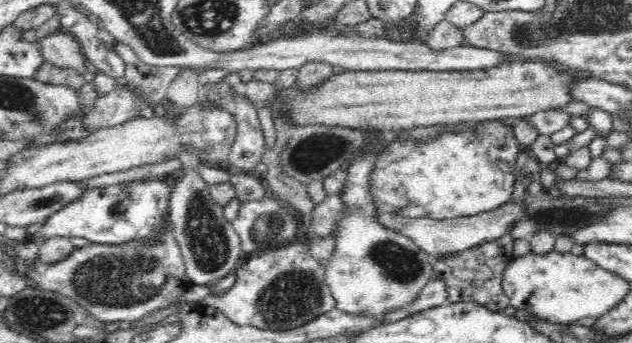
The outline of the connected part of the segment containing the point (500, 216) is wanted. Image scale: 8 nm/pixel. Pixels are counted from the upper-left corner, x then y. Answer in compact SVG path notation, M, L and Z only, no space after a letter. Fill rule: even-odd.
M509 201L499 208L480 212L473 216L460 216L456 219L435 220L429 217L406 217L392 215L389 212L377 212L375 219L385 225L385 228L407 236L408 239L411 239L419 248L422 248L430 257L435 259L447 258L447 256L453 256L457 252L463 252L463 250L477 246L482 242L501 238L510 231L513 223L523 215L526 215L526 206Z

